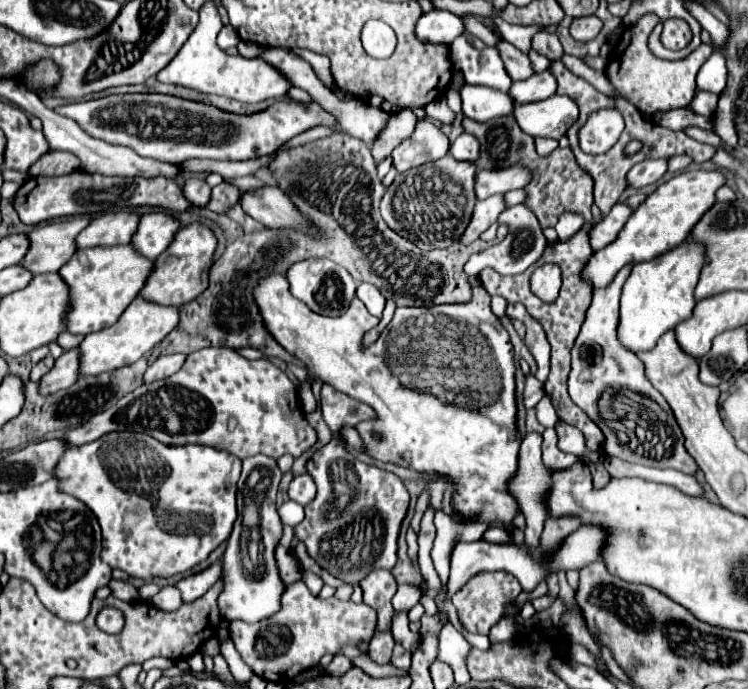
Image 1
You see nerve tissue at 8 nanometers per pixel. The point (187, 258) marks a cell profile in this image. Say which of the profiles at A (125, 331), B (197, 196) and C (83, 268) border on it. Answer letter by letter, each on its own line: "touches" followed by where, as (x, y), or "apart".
A: touches (159, 302)
B: apart
C: touches (148, 278)

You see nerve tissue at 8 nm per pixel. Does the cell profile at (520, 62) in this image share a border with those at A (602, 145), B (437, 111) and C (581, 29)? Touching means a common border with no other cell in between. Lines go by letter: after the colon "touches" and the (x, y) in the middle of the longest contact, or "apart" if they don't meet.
A: apart
B: apart
C: apart

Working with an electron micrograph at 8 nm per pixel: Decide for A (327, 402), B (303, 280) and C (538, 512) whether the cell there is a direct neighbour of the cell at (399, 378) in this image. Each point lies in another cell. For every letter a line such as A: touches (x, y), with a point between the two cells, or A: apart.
A: touches (356, 399)
B: touches (309, 307)
C: touches (513, 477)

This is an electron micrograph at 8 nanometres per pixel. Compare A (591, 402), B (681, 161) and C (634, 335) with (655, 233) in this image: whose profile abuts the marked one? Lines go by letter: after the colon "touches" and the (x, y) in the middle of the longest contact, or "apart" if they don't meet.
A: touches (614, 276)
B: touches (680, 172)
C: touches (664, 253)

